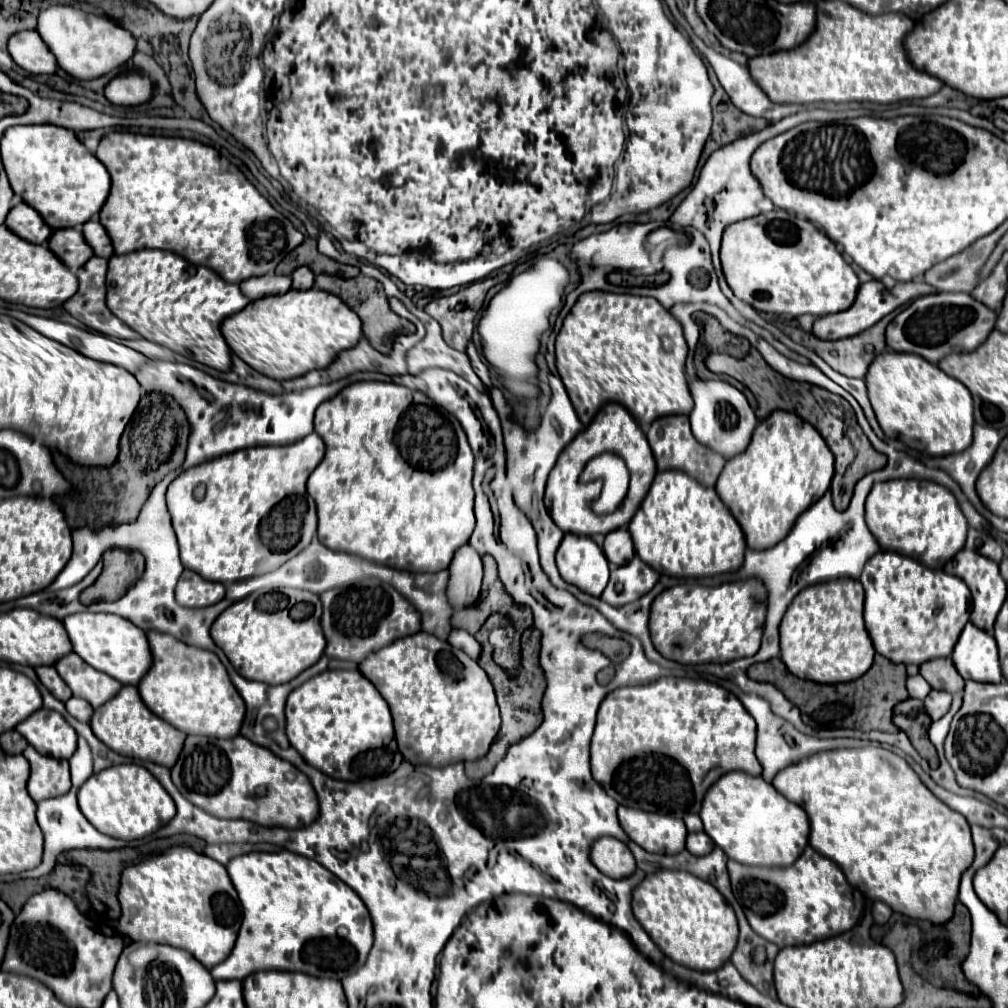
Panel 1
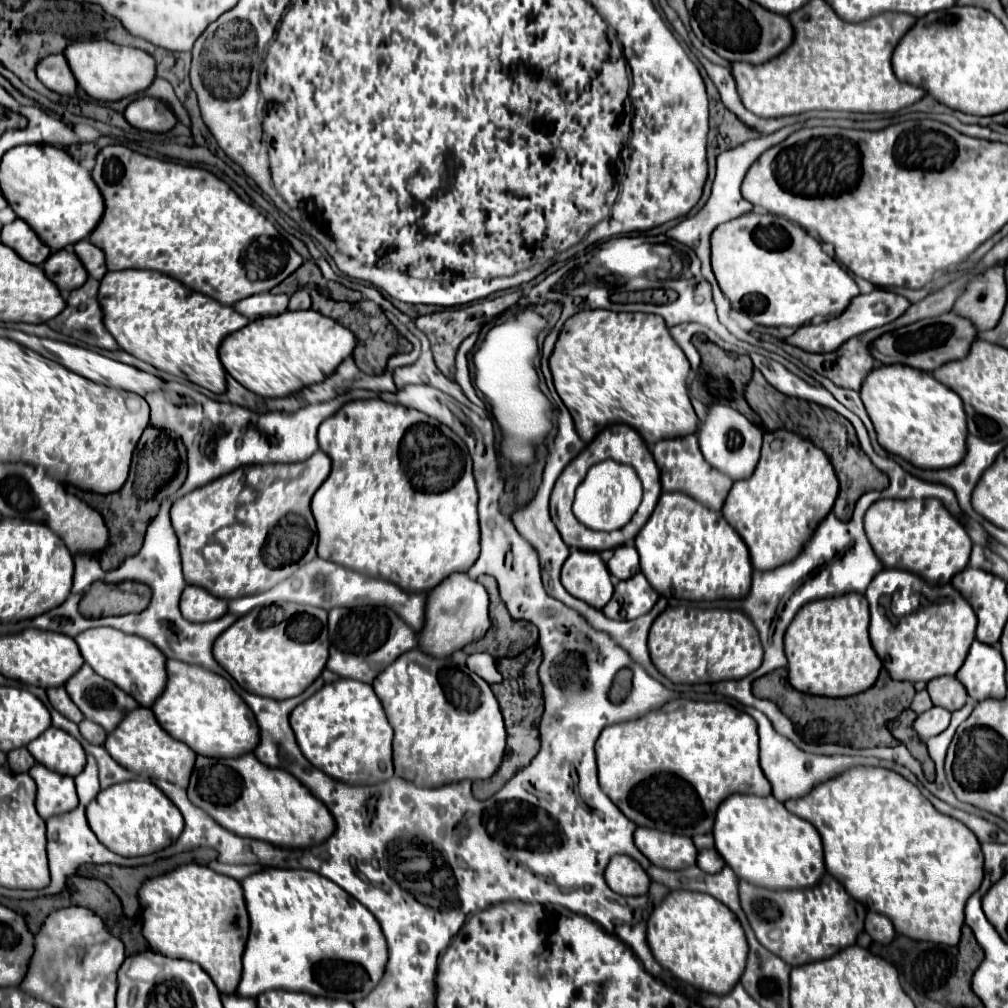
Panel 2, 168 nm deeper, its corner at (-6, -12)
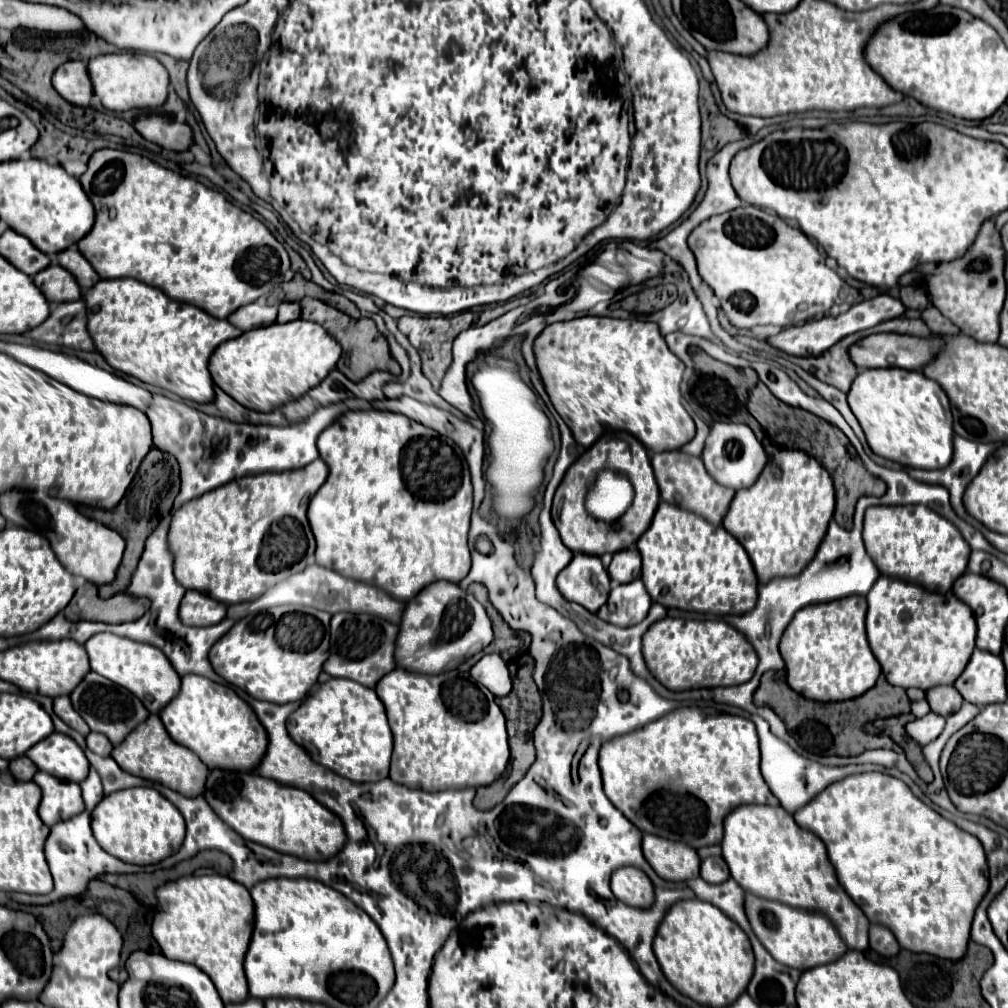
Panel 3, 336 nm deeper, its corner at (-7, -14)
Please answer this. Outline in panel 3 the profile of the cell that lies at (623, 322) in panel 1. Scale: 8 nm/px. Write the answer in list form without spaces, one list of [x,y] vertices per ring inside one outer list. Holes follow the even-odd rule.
[[[583,316],[583,318],[575,318],[575,320],[567,320],[567,322],[555,322],[551,326],[547,326],[533,342],[533,352],[535,352],[535,362],[537,362],[537,370],[541,376],[541,382],[545,386],[545,392],[549,394],[549,400],[553,404],[553,408],[559,412],[559,416],[563,418],[563,422],[569,426],[573,438],[577,440],[577,444],[589,448],[597,438],[599,438],[599,426],[605,424],[613,430],[623,430],[633,434],[637,440],[641,440],[641,444],[645,444],[647,450],[651,452],[669,452],[669,450],[679,450],[681,446],[685,446],[693,436],[695,436],[695,424],[691,420],[691,416],[687,414],[687,410],[681,404],[681,392],[679,392],[679,384],[683,378],[683,370],[685,364],[667,348],[657,324],[647,322],[647,320],[615,320],[615,318],[597,318],[597,316]]]

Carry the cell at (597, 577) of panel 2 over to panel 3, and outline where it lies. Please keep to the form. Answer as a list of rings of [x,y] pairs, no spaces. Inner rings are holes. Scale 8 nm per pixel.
[[[579,552],[559,572],[557,588],[569,602],[577,602],[589,612],[597,612],[607,602],[611,590],[609,574],[603,568],[601,558]]]

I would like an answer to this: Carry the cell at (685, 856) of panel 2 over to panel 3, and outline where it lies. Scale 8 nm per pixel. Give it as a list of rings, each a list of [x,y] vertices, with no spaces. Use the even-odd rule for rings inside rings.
[[[653,834],[643,836],[643,856],[663,880],[685,882],[699,876],[701,860],[697,852],[685,844],[677,844]]]

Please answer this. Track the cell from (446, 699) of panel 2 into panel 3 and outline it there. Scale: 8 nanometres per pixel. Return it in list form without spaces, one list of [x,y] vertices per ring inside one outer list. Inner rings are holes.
[[[395,668],[377,682],[375,692],[385,704],[389,726],[395,740],[389,774],[393,782],[409,788],[421,788],[427,792],[439,792],[447,788],[489,786],[505,772],[509,762],[505,716],[501,708],[495,704],[495,696],[475,680],[471,682],[459,670],[425,676]]]

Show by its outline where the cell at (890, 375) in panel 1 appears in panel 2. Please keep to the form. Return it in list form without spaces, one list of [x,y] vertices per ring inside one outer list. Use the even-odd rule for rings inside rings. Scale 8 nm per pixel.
[[[906,364],[874,368],[862,388],[862,402],[874,422],[880,446],[918,468],[948,468],[964,458],[966,450],[966,412],[960,396],[948,386],[936,382],[928,372],[920,372]]]

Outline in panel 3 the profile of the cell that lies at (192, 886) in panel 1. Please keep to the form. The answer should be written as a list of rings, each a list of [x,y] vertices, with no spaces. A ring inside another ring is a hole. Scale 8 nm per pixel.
[[[185,876],[157,890],[157,912],[153,918],[153,938],[167,958],[195,964],[215,984],[221,1000],[247,1000],[247,978],[243,958],[247,954],[255,912],[249,890],[229,876]]]

